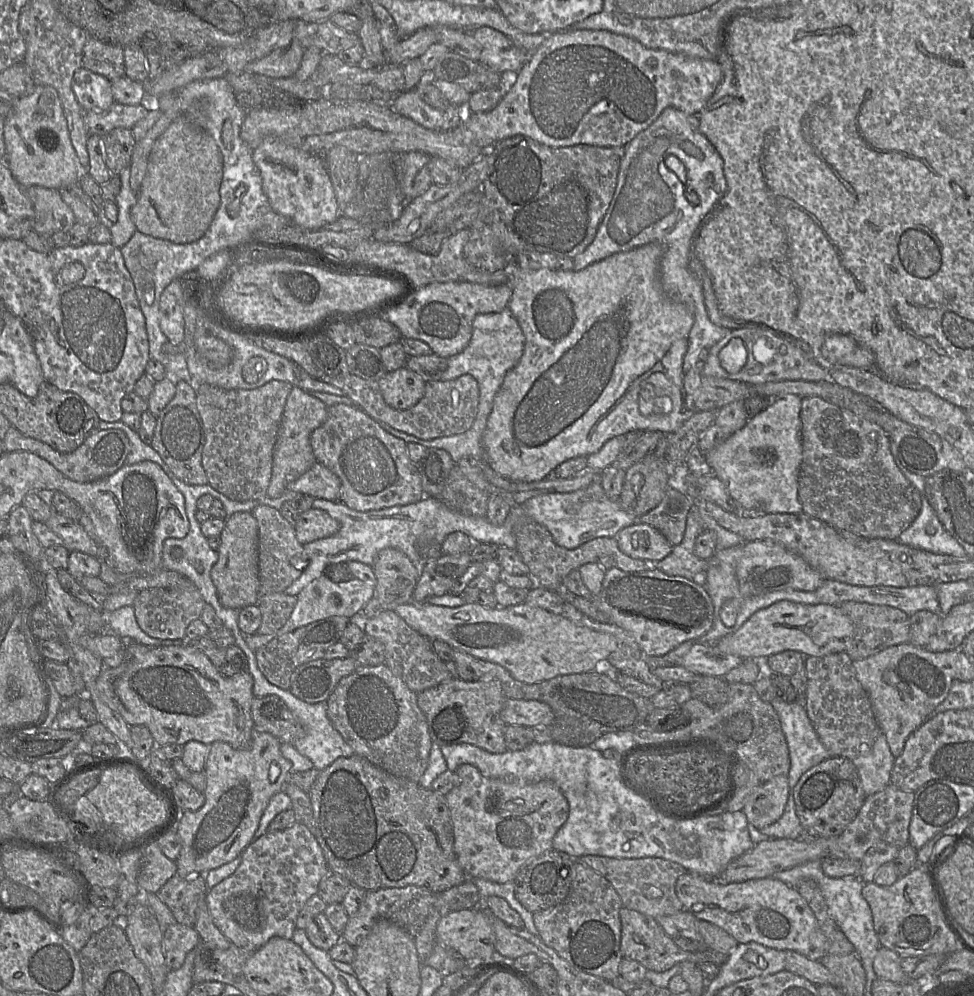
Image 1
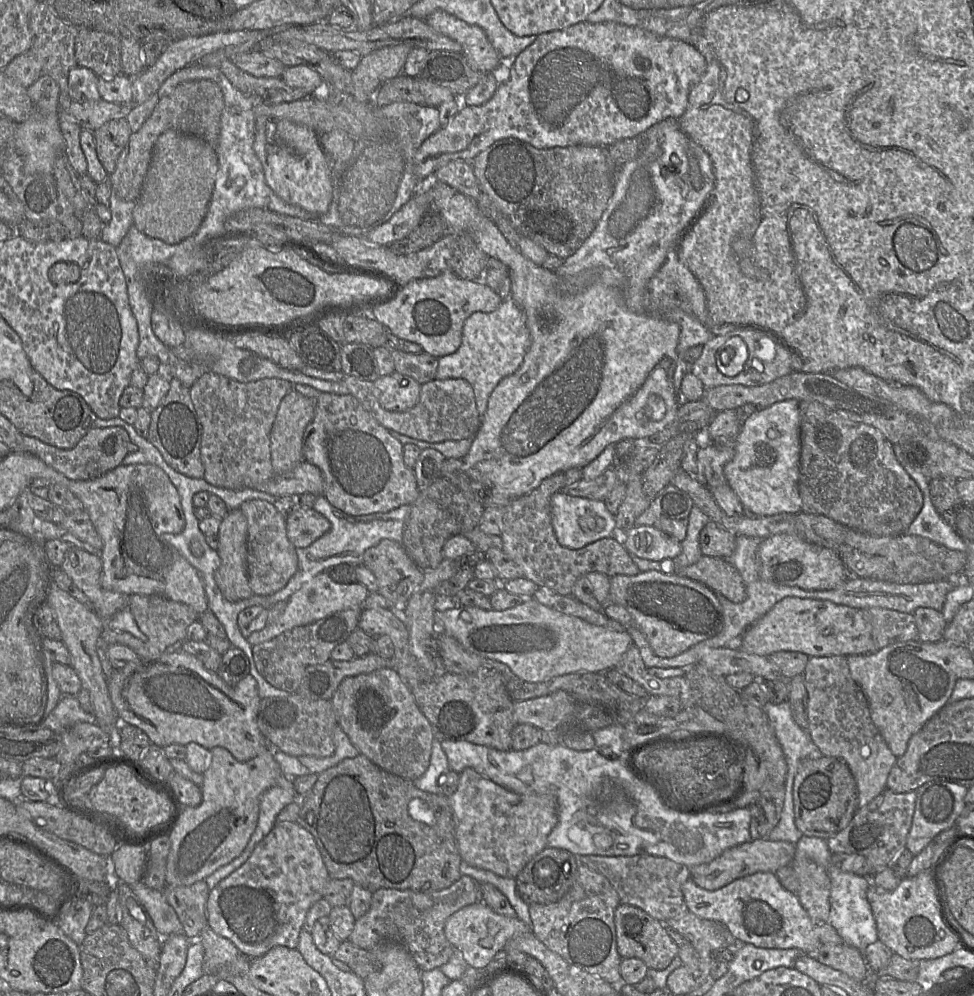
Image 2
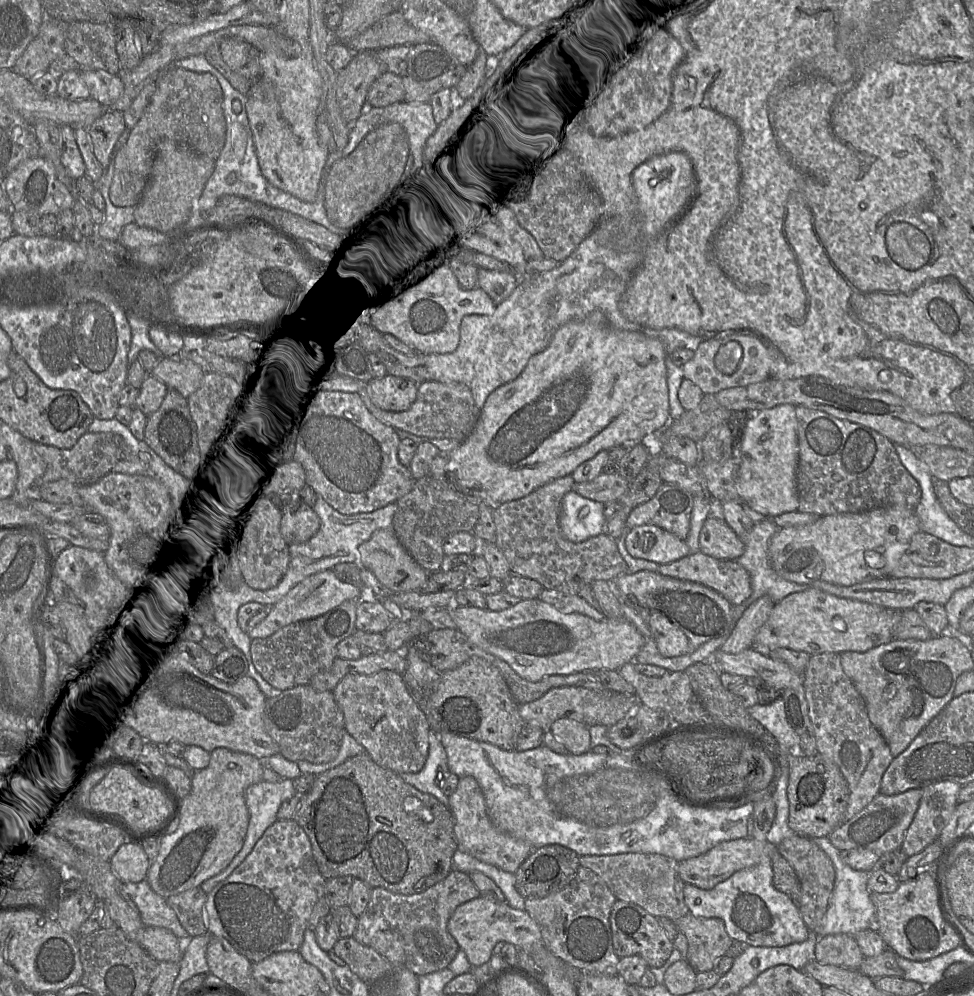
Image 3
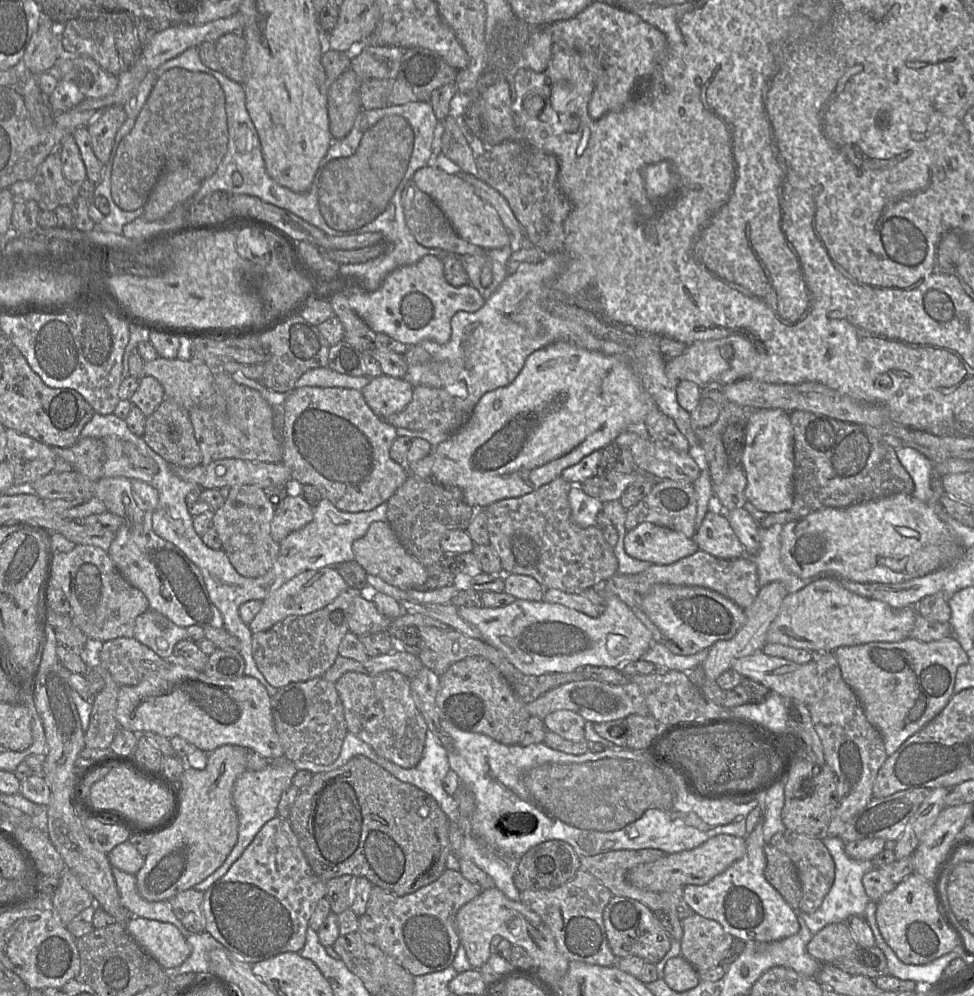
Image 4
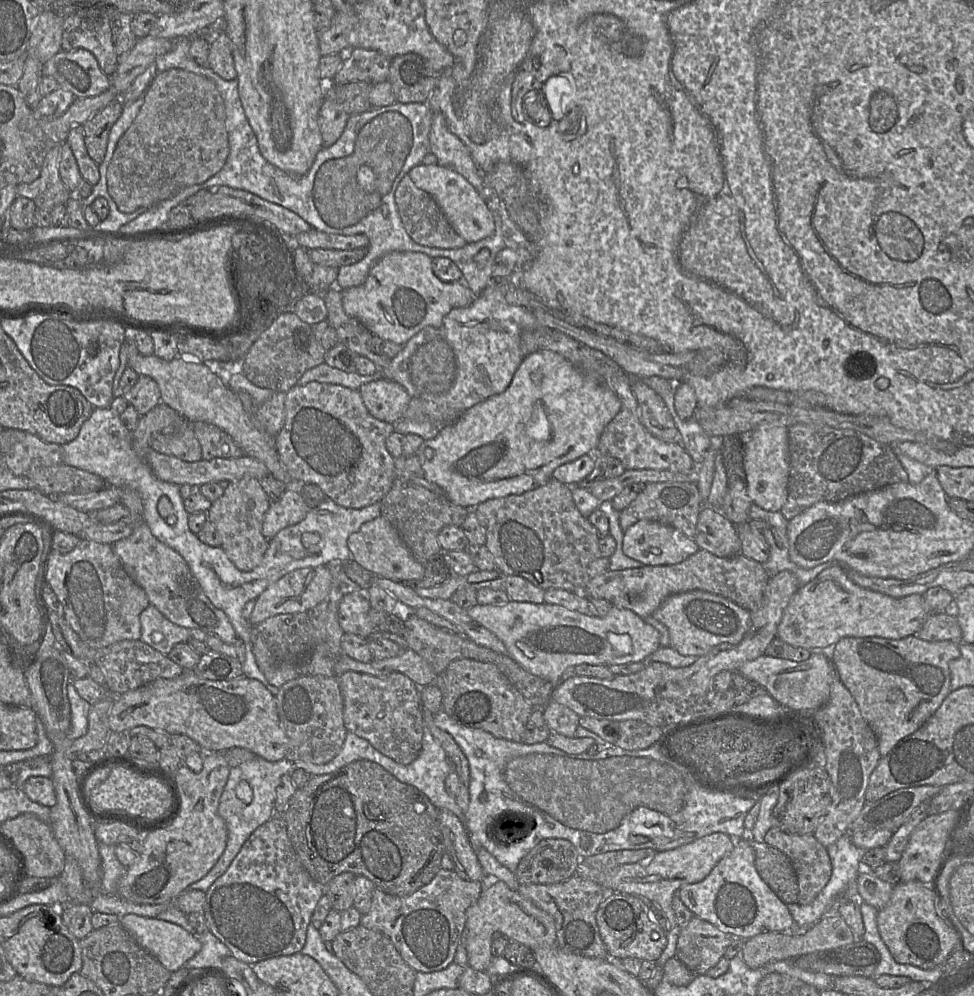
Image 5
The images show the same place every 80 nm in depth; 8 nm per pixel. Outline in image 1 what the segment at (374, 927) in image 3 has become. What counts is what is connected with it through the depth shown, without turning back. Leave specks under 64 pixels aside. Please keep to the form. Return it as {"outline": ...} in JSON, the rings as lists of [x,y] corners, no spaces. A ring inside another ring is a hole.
{"outline":[[[465,880],[462,884],[442,892],[434,892],[413,885],[367,891],[358,911],[353,916],[349,916],[341,939],[356,947],[368,936],[378,919],[387,919],[411,935],[423,965],[437,943],[436,929],[439,920],[450,912],[478,908],[481,905],[484,905],[483,899],[472,880]]]}

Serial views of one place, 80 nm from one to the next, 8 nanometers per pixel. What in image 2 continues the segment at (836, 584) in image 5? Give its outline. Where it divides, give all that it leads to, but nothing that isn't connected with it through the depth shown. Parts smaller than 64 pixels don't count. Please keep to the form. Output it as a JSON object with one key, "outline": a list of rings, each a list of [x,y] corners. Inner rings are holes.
{"outline":[[[790,596],[777,602],[743,632],[740,649],[765,657],[779,651],[801,652],[809,657],[868,655],[872,654],[871,634],[862,609]]]}

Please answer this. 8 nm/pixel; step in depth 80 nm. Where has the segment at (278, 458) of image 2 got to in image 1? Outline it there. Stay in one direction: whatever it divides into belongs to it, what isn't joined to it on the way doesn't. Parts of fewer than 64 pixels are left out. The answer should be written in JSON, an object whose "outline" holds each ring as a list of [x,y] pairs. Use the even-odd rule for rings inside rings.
{"outline":[[[293,386],[285,403],[273,449],[272,475],[267,489],[268,497],[280,497],[290,482],[299,478],[317,462],[310,444],[310,435],[325,421],[327,408],[328,406],[318,398],[311,396],[300,387]]]}

